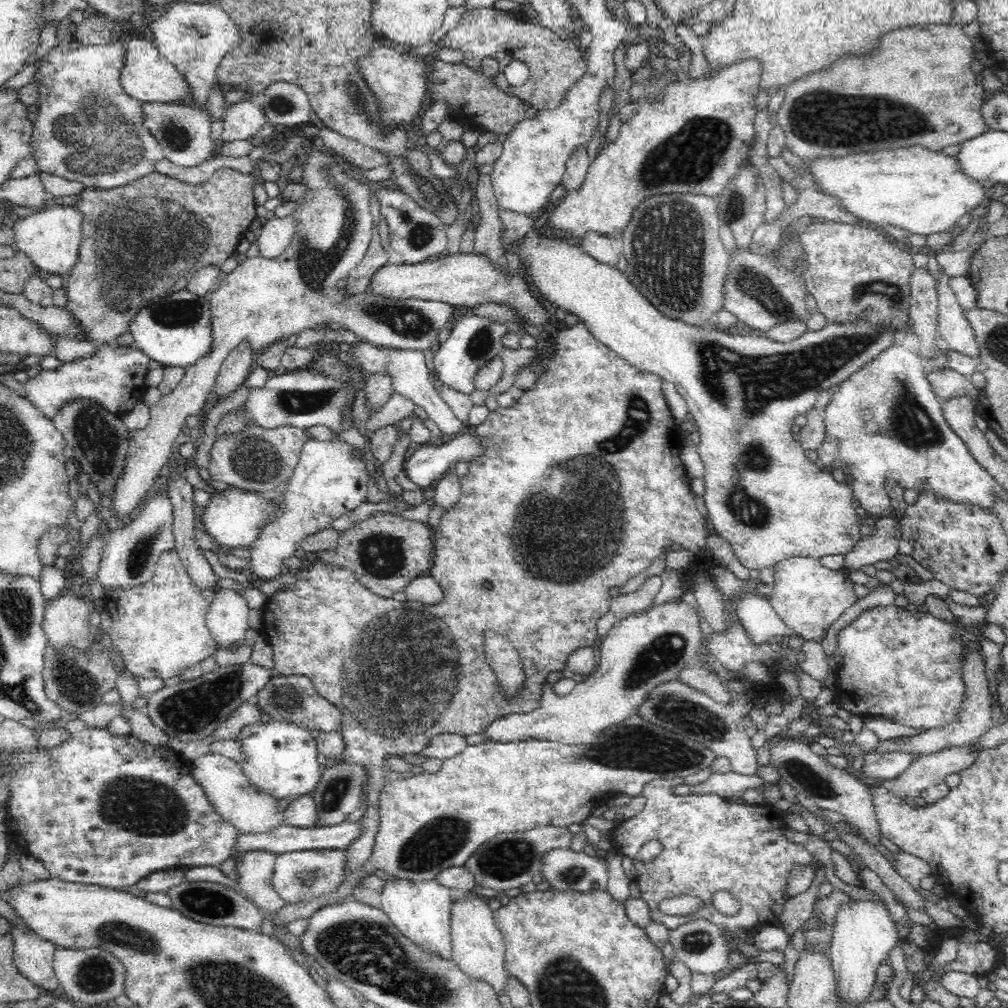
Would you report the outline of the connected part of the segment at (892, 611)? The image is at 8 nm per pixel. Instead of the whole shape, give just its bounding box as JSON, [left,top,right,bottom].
[834,604,967,732]

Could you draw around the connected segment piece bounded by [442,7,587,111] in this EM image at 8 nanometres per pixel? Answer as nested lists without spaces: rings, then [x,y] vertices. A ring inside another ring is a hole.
[[[494,7],[470,9],[463,14],[461,24],[445,34],[442,44],[452,50],[461,50],[464,55],[463,63],[474,70],[478,70],[485,58],[496,59],[501,72],[512,59],[527,64],[529,79],[526,84],[511,89],[511,92],[533,106],[536,111],[556,108],[569,86],[572,86],[587,69],[582,52],[573,40],[569,42],[565,38],[559,38],[548,26],[540,22],[532,24],[526,21],[520,10],[502,12]]]

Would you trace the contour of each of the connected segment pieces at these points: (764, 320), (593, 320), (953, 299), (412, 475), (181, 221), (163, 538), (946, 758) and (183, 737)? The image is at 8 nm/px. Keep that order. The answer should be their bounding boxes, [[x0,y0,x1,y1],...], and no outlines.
[[723,236,810,333],[499,208,893,574],[937,267,980,362],[404,428,485,489],[65,168,262,344],[97,492,175,596],[881,746,976,801],[147,664,272,742]]

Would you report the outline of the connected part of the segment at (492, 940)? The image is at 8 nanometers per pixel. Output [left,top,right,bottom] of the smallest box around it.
[451,896,509,997]

